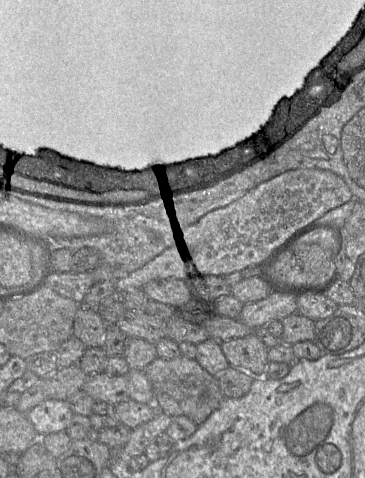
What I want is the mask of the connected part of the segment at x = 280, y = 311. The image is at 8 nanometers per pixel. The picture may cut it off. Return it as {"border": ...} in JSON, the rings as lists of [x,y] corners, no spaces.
{"border":[[[271,292],[262,300],[246,303],[239,319],[254,331],[273,320],[283,320],[296,312],[298,312],[297,298]]]}

